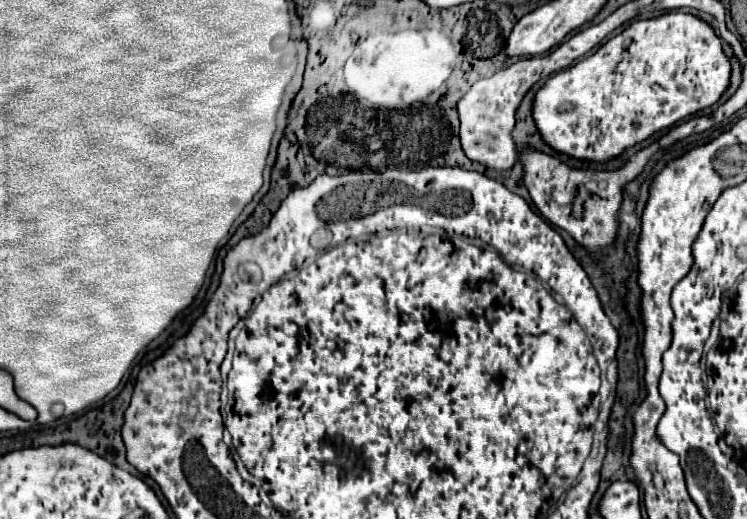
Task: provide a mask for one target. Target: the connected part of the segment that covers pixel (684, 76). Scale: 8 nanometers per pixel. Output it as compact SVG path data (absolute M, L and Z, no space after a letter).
M665 13L631 23L591 57L549 77L531 101L531 115L553 151L607 163L653 133L713 107L729 85L731 61L715 29L691 13Z

